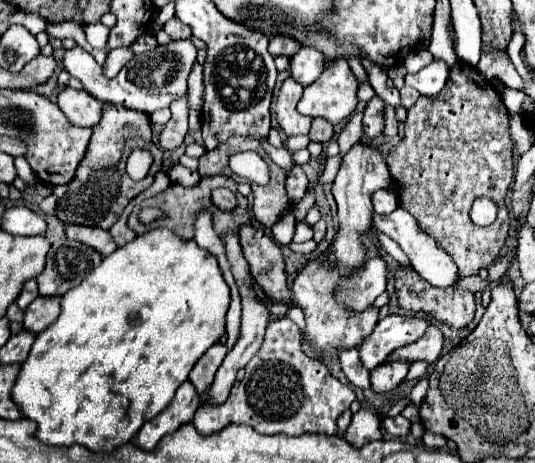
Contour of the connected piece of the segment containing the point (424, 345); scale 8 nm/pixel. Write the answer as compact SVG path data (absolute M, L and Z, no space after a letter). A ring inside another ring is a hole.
M429 325L427 331L423 333L423 337L417 339L417 343L409 343L405 347L399 347L397 351L393 351L389 355L387 361L407 361L407 363L425 361L431 365L435 359L439 359L441 347L443 347L443 335L441 335L439 327Z

